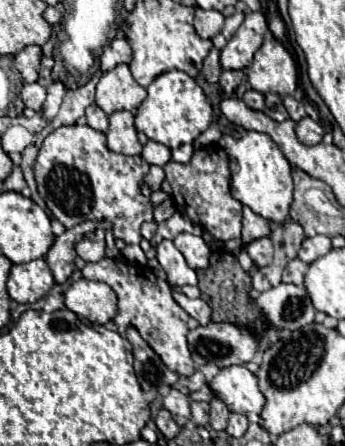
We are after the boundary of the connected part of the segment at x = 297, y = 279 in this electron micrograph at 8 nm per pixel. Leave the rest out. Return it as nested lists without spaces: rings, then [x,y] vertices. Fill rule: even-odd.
[[[294,259],[294,261],[290,261],[290,263],[286,265],[286,269],[284,269],[284,275],[282,275],[282,281],[284,281],[284,283],[302,285],[302,277],[304,277],[306,269],[308,269],[308,265],[306,265],[304,261],[300,261],[300,259]]]

